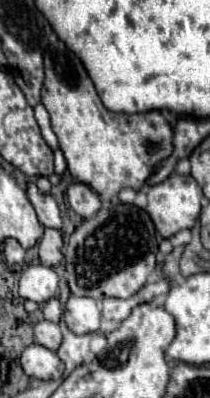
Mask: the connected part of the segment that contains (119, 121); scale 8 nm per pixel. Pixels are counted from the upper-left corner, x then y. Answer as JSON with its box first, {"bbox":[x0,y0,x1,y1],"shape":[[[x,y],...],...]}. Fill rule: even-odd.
{"bbox":[42,41,172,201],"shape":[[[54,41],[46,47],[44,73],[42,105],[50,115],[68,171],[74,181],[82,181],[100,193],[102,201],[112,201],[124,187],[140,189],[152,167],[172,153],[172,127],[160,111],[134,115],[110,113],[96,95],[82,61],[70,53],[62,41]]]}

